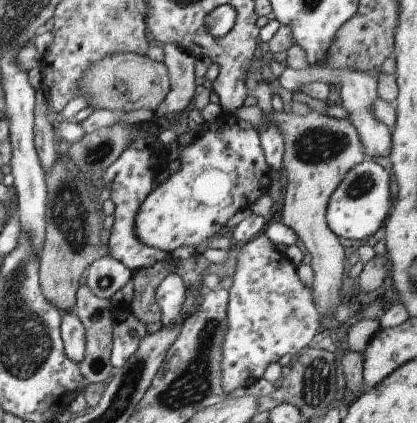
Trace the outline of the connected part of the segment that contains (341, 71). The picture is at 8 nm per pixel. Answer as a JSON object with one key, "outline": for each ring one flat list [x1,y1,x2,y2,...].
{"outline":[[305,66,304,68,286,68,274,81,275,86,286,95,296,87,319,81,323,84,336,88,339,91,339,99,343,103,343,108,349,113,348,120,355,129,356,136,359,137,363,154,366,159,372,157,388,156,390,149,391,129,386,129,381,123,378,123,370,113,370,106,378,99,376,93,376,73,364,72,351,67,329,68,318,66,317,68]]}

